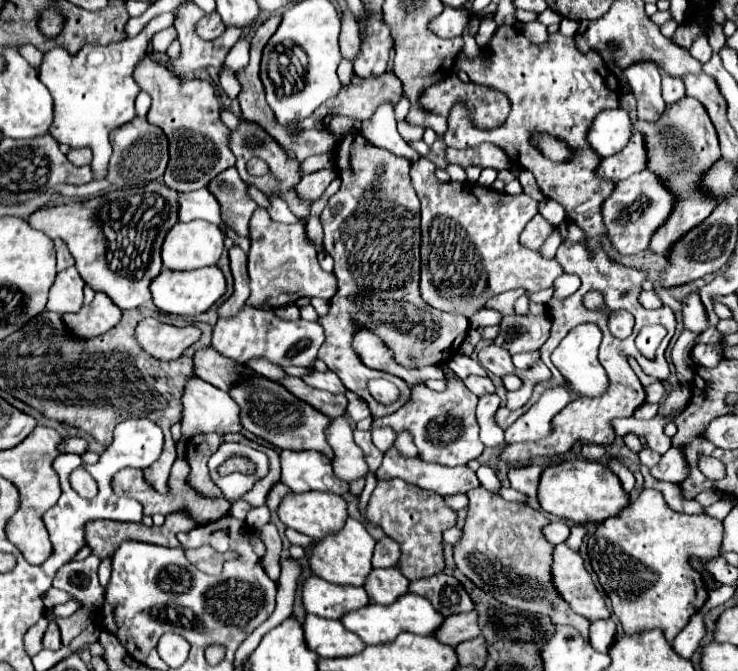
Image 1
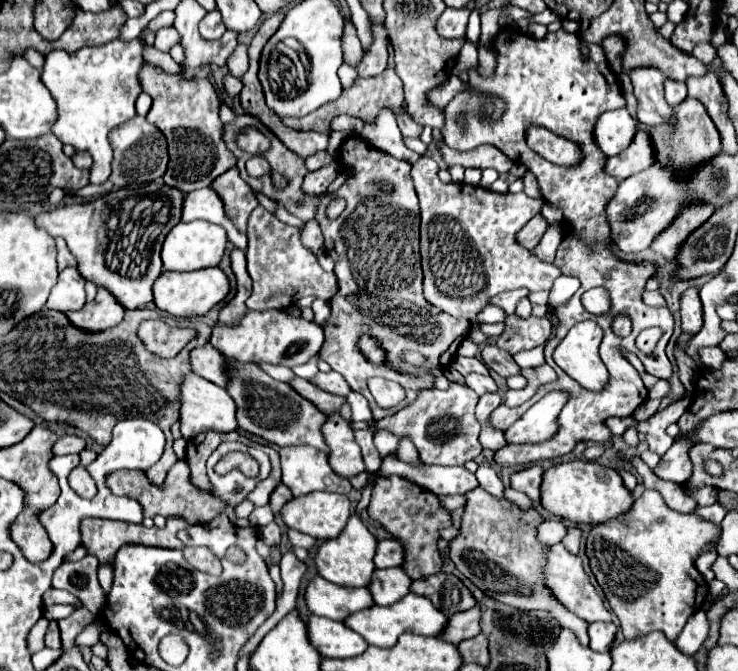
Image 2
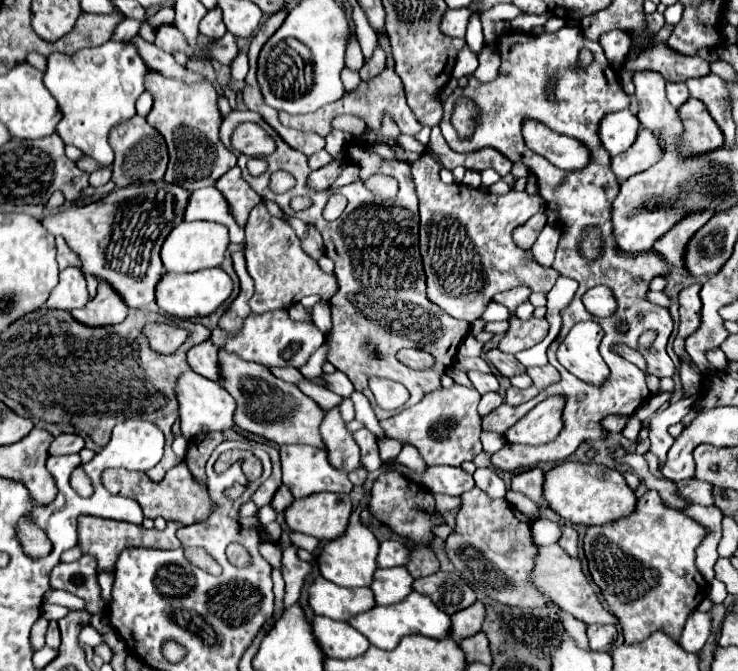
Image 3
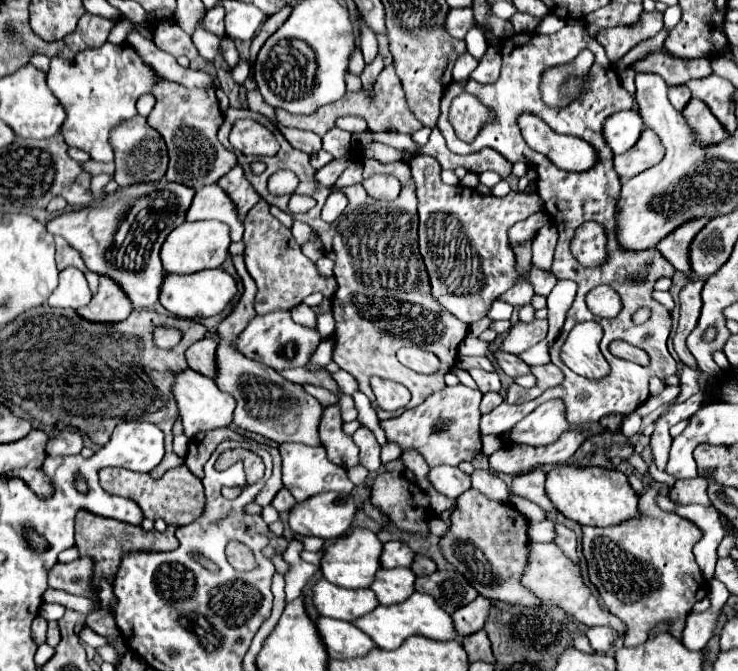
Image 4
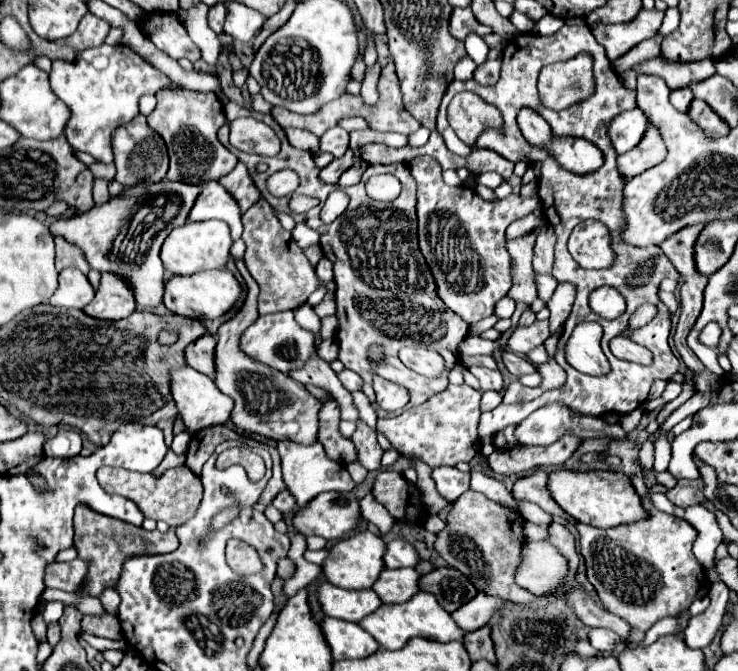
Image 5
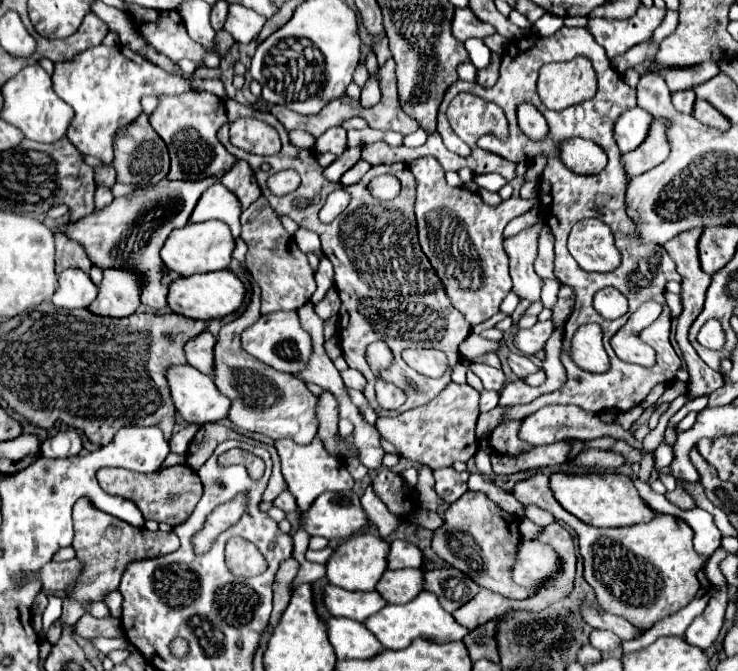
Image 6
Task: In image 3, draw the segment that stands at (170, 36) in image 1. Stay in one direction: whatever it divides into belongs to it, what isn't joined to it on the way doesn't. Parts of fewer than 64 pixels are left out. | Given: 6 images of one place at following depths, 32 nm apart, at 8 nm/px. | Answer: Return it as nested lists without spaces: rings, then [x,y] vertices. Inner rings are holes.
[[[164,24],[156,30],[156,42],[158,48],[162,48],[164,52],[176,52],[176,50],[186,50],[188,42],[184,38],[184,34],[172,26],[172,24]]]

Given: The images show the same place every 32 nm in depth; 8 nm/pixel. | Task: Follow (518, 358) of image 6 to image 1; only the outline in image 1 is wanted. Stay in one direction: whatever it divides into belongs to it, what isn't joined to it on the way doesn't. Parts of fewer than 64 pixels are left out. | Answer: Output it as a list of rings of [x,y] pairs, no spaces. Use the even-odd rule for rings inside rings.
[[[488,344],[484,346],[480,352],[478,352],[478,360],[480,364],[496,374],[496,376],[506,376],[506,374],[514,374],[514,364],[512,364],[512,356],[504,350],[504,348],[498,348],[494,344]]]

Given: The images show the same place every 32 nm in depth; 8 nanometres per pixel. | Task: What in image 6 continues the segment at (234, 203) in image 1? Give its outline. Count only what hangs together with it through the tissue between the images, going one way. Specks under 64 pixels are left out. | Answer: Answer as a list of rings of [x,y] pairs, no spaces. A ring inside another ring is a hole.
[[[238,160],[238,162],[232,166],[232,170],[224,174],[222,184],[238,196],[238,200],[242,202],[244,208],[248,208],[248,206],[262,194],[260,188],[258,188],[258,182],[256,182],[256,178],[254,178],[252,168],[250,168],[248,162],[244,162],[244,160]]]

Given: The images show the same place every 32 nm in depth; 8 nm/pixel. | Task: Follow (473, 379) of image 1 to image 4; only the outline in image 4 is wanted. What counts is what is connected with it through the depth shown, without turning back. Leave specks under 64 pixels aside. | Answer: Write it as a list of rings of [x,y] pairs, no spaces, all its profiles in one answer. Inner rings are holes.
[[[472,368],[470,374],[476,380],[480,392],[490,392],[490,390],[500,392],[500,376],[498,376],[498,372],[486,372],[486,370],[480,370],[480,368]]]

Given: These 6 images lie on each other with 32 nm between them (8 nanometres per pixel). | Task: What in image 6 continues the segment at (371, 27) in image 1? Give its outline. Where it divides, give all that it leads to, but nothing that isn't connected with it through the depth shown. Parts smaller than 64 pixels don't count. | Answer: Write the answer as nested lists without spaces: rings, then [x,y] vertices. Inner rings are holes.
[[[370,78],[368,84],[364,86],[360,100],[366,100],[366,106],[372,106],[380,100],[380,88],[378,88],[378,82],[374,78]]]

